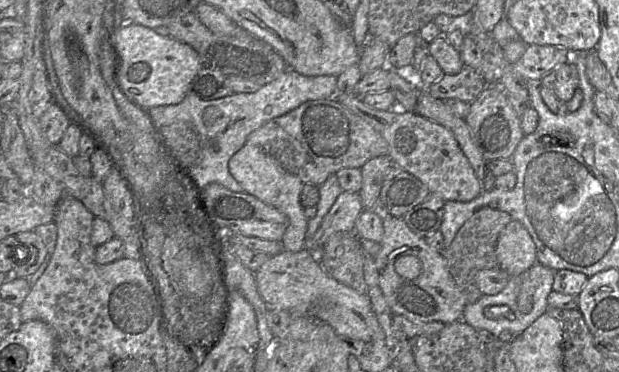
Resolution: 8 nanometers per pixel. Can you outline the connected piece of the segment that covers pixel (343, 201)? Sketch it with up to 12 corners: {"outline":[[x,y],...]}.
{"outline":[[343,191],[305,248],[322,250],[331,235],[354,232],[364,210],[358,192]]}

